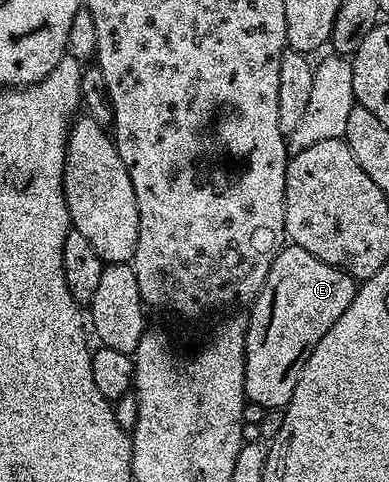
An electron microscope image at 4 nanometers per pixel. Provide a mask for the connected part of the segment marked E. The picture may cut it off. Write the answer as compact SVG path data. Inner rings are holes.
M289 243L279 251L279 255L271 263L267 271L267 279L259 291L247 313L245 331L245 396L261 408L261 411L284 409L295 391L295 383L299 383L299 375L303 371L303 363L315 351L315 343L327 335L327 331L347 311L347 307L355 299L358 282L350 273L344 273L338 265L323 263L311 251Z

